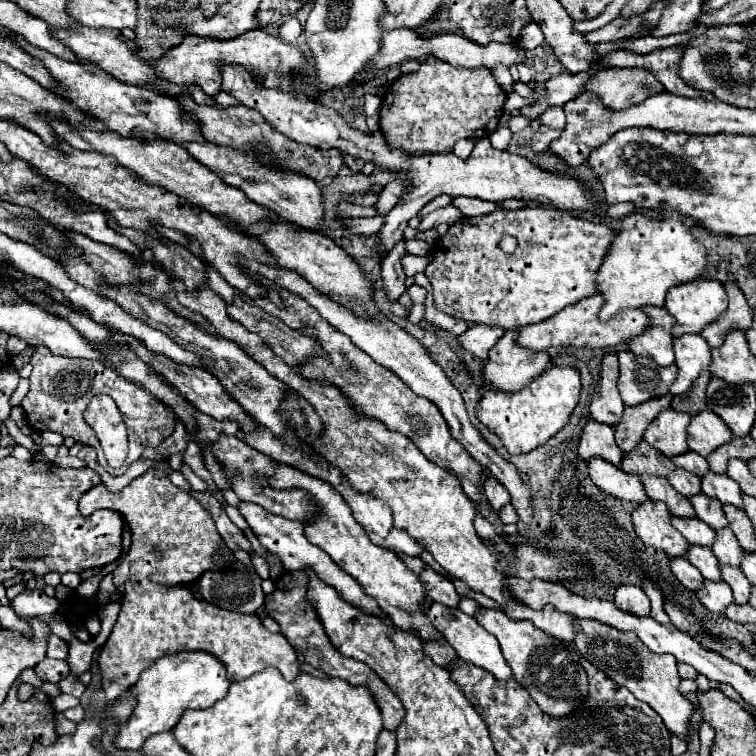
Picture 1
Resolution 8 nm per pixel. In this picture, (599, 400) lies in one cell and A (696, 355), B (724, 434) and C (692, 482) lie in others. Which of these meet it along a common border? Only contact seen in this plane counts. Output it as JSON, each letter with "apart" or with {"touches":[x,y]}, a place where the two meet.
{"A":"apart","B":"apart","C":"apart"}

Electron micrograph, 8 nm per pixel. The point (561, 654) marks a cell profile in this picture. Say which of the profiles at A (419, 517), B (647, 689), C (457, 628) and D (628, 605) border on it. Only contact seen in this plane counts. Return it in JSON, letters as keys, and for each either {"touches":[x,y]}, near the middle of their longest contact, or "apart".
{"A":{"touches":[536,627]},"B":{"touches":[577,649]},"C":{"touches":[498,645]},"D":"apart"}

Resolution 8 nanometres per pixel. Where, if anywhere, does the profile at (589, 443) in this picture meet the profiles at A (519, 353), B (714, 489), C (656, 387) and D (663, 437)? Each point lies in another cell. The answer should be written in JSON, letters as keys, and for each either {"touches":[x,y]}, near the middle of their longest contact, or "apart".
{"A":"apart","B":"apart","C":"apart","D":"apart"}

